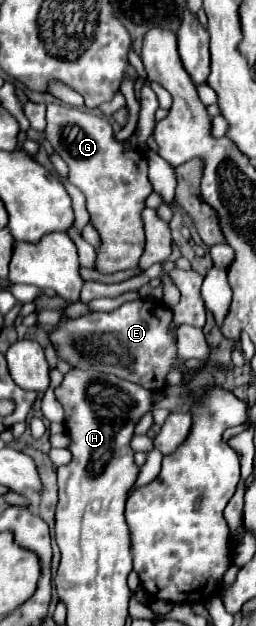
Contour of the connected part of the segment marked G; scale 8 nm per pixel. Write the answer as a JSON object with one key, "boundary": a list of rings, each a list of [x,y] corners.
{"boundary":[[[48,104],[46,120],[46,138],[68,164],[68,182],[86,196],[90,224],[102,238],[102,246],[96,252],[98,270],[110,274],[138,268],[138,260],[144,250],[142,210],[146,208],[144,202],[152,192],[146,176],[146,154],[138,148],[128,148],[122,140],[116,140],[110,122],[90,112]]]}

